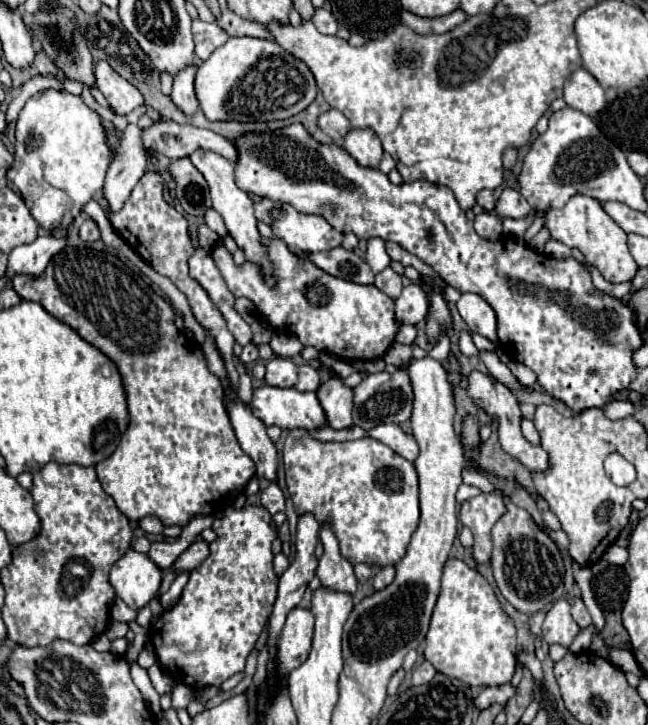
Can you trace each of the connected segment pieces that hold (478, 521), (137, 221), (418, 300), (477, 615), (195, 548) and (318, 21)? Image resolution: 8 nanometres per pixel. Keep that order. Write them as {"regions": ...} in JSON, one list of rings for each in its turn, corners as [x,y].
{"regions":[[[[494,490],[494,492],[482,492],[476,498],[470,498],[460,504],[460,522],[468,526],[474,534],[474,546],[472,556],[478,564],[490,562],[490,530],[496,524],[496,520],[506,512],[504,504],[506,492]]],[[[156,172],[144,174],[140,178],[140,182],[134,186],[124,208],[120,212],[116,212],[116,216],[112,216],[110,222],[112,222],[114,230],[120,234],[120,238],[136,254],[140,254],[158,274],[170,278],[174,282],[174,286],[188,298],[192,314],[196,316],[196,320],[208,332],[212,332],[212,336],[216,338],[216,346],[218,346],[218,350],[226,362],[226,368],[228,368],[228,378],[232,380],[234,386],[238,386],[238,372],[232,364],[234,336],[226,328],[226,322],[224,322],[224,316],[220,314],[220,310],[212,304],[212,300],[208,300],[208,294],[204,292],[204,288],[200,288],[200,284],[196,284],[196,280],[192,280],[188,276],[188,256],[192,256],[192,252],[194,252],[194,246],[192,246],[190,236],[188,236],[188,222],[182,214],[176,212],[176,208],[172,208],[164,200],[162,190],[164,190],[164,184],[162,184],[160,174],[156,174]]],[[[410,284],[396,298],[396,320],[400,324],[418,324],[428,314],[428,296],[420,284]]],[[[450,558],[444,566],[442,590],[426,634],[426,660],[440,674],[462,680],[468,686],[502,686],[514,676],[516,647],[516,626],[502,610],[492,586],[478,570],[468,568],[464,560]]],[[[198,540],[194,542],[176,562],[172,568],[176,568],[178,572],[184,572],[184,570],[194,570],[196,566],[200,566],[200,562],[210,554],[210,544],[206,540]]],[[[316,8],[314,16],[312,16],[312,22],[322,34],[336,34],[336,30],[338,30],[336,18],[326,8]]]]}

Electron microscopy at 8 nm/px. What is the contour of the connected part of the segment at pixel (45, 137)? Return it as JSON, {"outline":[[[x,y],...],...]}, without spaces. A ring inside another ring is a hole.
{"outline":[[[42,90],[24,104],[16,120],[14,162],[6,170],[6,186],[24,200],[42,228],[68,228],[104,186],[108,166],[102,118],[82,102],[82,96]]]}

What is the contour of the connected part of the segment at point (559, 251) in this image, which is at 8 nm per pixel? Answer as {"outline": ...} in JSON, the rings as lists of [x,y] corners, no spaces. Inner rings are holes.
{"outline":[[[548,240],[546,248],[544,248],[544,254],[550,256],[550,258],[558,258],[558,260],[566,260],[566,258],[572,256],[570,248],[564,246],[564,244],[560,244],[560,242],[556,242],[556,240]]]}

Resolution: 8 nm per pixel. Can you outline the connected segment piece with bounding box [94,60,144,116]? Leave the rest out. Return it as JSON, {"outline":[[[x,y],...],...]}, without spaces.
{"outline":[[[106,60],[96,62],[94,74],[96,74],[98,90],[104,94],[104,98],[118,114],[122,116],[130,114],[134,108],[144,104],[144,98],[140,96],[140,92],[132,84],[128,84],[128,80],[120,78]]]}

